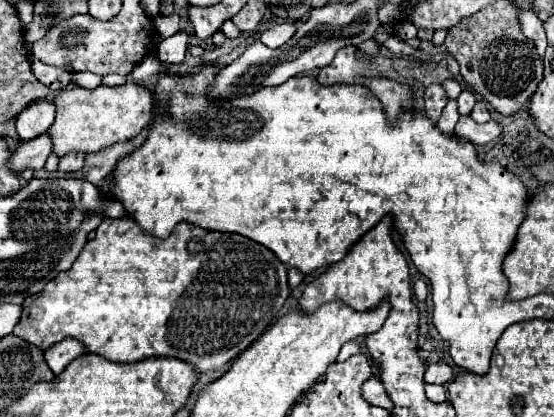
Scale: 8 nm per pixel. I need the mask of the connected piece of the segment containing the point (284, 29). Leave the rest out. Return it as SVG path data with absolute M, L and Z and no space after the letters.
M282 23L282 25L274 25L266 33L262 33L260 41L270 49L277 49L284 45L294 33L296 33L296 25Z

